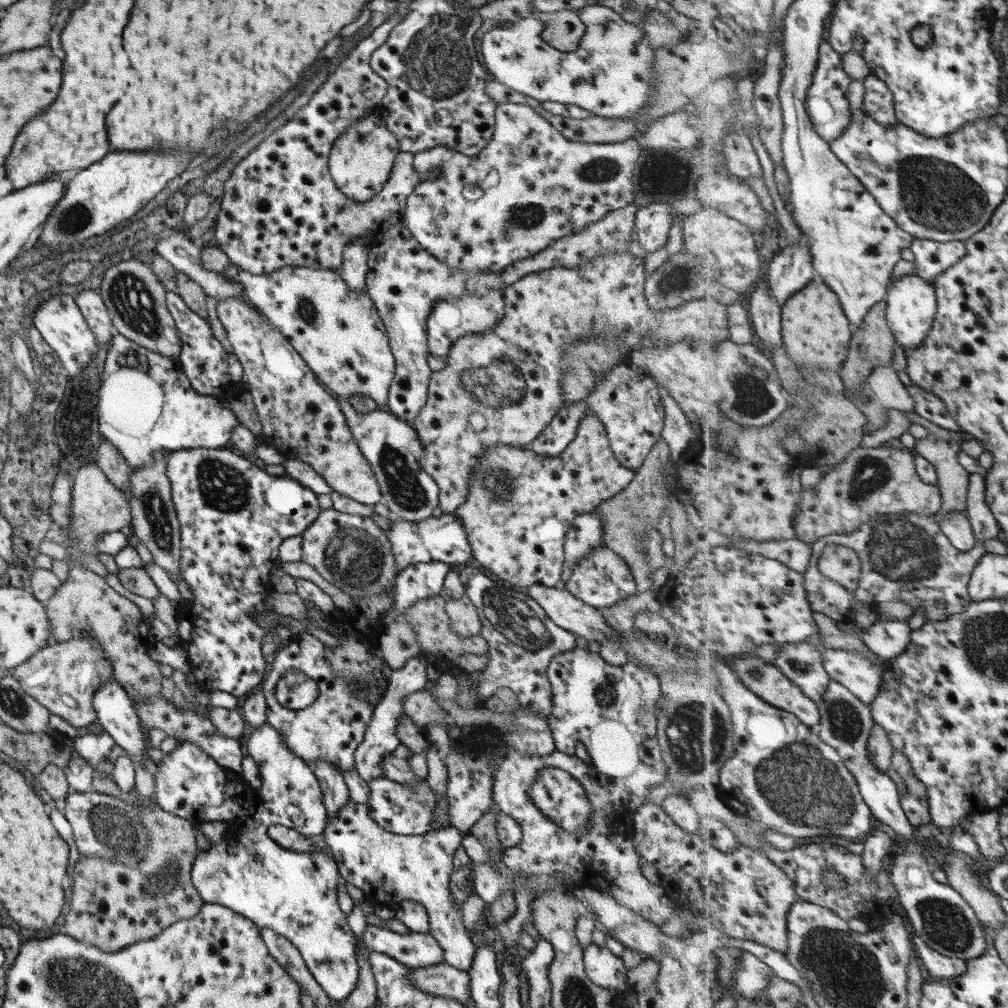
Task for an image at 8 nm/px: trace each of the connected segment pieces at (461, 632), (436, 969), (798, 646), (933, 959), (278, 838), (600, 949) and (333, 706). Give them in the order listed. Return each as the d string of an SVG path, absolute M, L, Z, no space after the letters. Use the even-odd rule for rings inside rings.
M466 594L460 600L445 603L445 610L450 620L451 630L458 636L470 638L481 632L481 621L476 607Z
M445 962L416 969L409 972L407 978L417 990L428 995L454 999L464 1006L471 998L468 972L457 970Z
M804 641L787 643L775 660L778 665L804 692L817 703L822 702L830 686L831 674L824 666L823 650Z
M915 932L913 942L915 950L919 953L918 958L922 959L924 968L928 969L934 979L952 981L954 978L965 976L968 973L968 962L961 962L938 952L920 933Z
M270 824L268 835L276 844L286 850L290 849L298 852L312 852L312 850L328 852L329 850L324 833L314 837L314 841L312 841L312 839L308 839L308 837L292 831L290 828L279 824Z
M592 942L583 949L585 974L588 979L604 989L611 989L615 994L630 988L626 969L620 957L616 957L605 946Z
M299 634L298 637L291 639L285 643L283 649L278 651L272 658L272 669L268 672L268 677L264 678L262 685L262 692L267 702L266 716L267 722L274 726L274 730L282 734L286 746L296 756L300 756L301 760L310 768L314 768L319 762L318 758L328 765L333 765L336 771L344 773L355 767L354 753L356 748L362 740L364 740L364 732L372 720L372 714L374 714L375 705L378 703L374 699L373 703L368 703L364 700L364 695L352 695L350 693L350 687L346 683L344 677L338 677L334 675L332 667L330 667L330 661L326 657L326 643L318 640L312 634ZM288 670L300 670L304 672L306 676L316 681L319 688L319 693L314 702L310 706L303 708L302 710L292 710L284 708L280 703L275 702L275 690L276 684Z

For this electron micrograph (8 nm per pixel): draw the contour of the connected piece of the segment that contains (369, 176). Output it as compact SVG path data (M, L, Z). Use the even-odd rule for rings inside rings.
M373 111L360 118L356 124L348 126L345 134L338 138L328 156L328 171L346 197L352 201L366 202L382 190L394 161L398 158L399 148L396 138L389 132L382 117Z

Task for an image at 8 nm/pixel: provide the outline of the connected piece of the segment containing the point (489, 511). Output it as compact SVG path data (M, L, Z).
M588 409L586 417L580 421L576 438L560 456L544 458L528 447L486 448L470 476L466 503L454 514L464 524L474 560L488 572L514 584L515 588L528 589L535 584L547 587L561 584L560 576L565 560L563 545L574 518L596 510L600 503L625 490L636 474L635 470L627 469L618 462L610 448L604 423L592 409Z

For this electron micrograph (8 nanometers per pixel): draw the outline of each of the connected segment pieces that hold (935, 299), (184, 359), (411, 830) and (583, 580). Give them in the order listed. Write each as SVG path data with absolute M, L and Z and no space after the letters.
M906 275L892 282L887 301L889 302L888 322L893 328L899 345L904 350L916 350L927 341L939 316L940 296L927 279L918 275Z
M167 291L166 306L170 311L176 329L182 341L182 350L178 356L181 369L188 377L192 388L204 394L222 398L226 388L242 380L243 368L237 360L237 356L226 352L219 340L214 336L210 323L198 316L177 292Z
M378 776L378 778L368 780L368 785L370 785L370 798L366 802L368 813L380 827L394 834L406 835L422 835L432 828L434 809L438 805L438 798L432 792L426 779L418 777L418 786L412 788L412 786L394 782L385 776Z
M607 547L596 549L572 571L565 589L577 599L590 606L612 607L616 602L624 600L637 592L636 581L627 563Z

